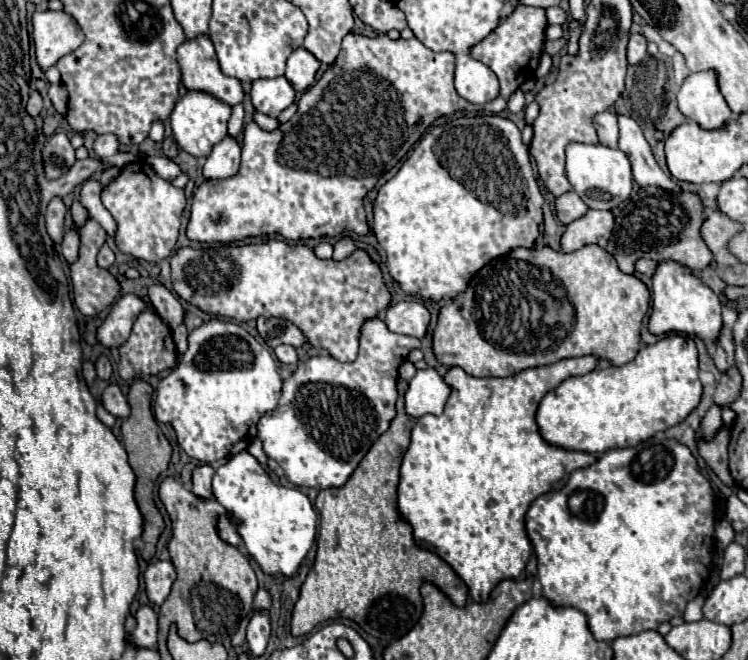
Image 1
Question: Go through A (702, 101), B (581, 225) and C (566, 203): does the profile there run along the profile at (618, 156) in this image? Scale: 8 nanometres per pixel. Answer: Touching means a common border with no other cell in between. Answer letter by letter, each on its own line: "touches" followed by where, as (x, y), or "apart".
A: apart
B: touches (600, 208)
C: touches (580, 197)

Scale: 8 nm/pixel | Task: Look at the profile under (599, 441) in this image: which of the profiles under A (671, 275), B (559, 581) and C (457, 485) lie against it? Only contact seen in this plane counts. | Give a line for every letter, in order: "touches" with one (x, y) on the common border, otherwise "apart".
A: touches (678, 332)
B: touches (632, 446)
C: touches (539, 426)

